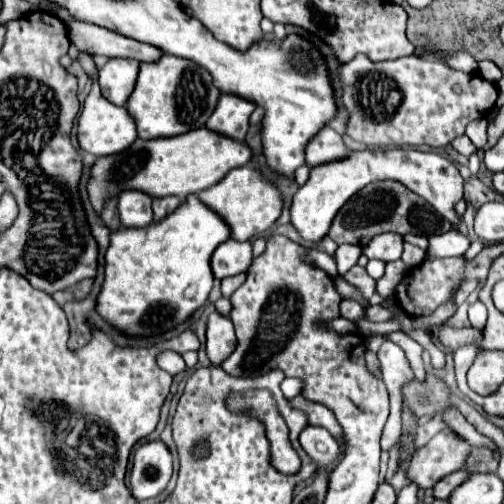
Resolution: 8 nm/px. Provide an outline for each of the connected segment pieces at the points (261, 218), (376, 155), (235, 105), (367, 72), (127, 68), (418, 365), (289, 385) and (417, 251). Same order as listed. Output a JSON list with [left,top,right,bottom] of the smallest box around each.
[[198,166,284,240],[290,150,462,242],[206,94,256,140],[338,54,498,148],[98,58,140,106],[388,332,426,380],[282,378,304,400],[402,242,424,266]]

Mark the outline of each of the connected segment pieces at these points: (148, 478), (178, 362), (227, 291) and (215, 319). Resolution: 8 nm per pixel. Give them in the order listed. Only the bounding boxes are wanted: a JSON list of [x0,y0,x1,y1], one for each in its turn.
[[130,440,172,500],[156,350,186,376],[222,274,244,298],[206,312,236,364]]

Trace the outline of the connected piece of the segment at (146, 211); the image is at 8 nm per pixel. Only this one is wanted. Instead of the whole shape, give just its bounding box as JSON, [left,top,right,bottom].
[120,190,152,228]

